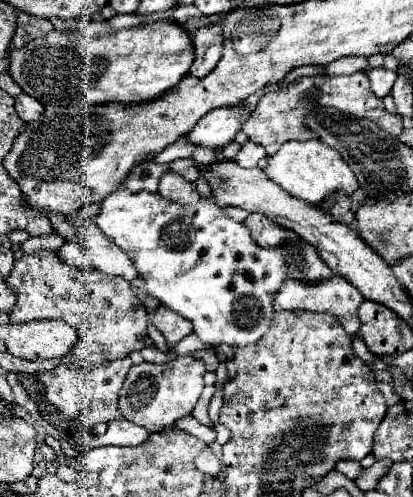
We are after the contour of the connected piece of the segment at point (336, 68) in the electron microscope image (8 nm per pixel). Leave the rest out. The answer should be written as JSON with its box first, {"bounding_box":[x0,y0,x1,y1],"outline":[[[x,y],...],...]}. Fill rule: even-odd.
{"bounding_box":[326,56,368,74],"outline":[[[346,56],[326,66],[326,74],[354,74],[368,70],[368,58],[362,56]]]}

